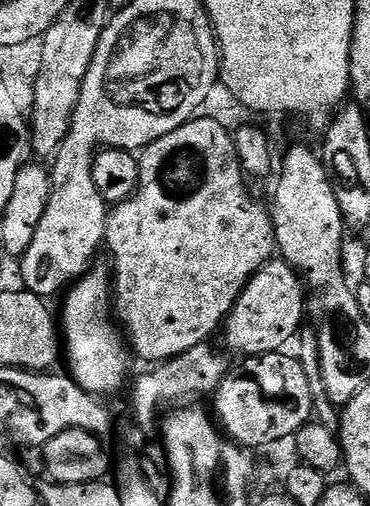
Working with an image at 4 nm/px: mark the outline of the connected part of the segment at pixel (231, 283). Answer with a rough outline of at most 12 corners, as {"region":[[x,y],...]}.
{"region":[[233,134],[139,153],[108,210],[115,317],[160,363],[274,260]]}

